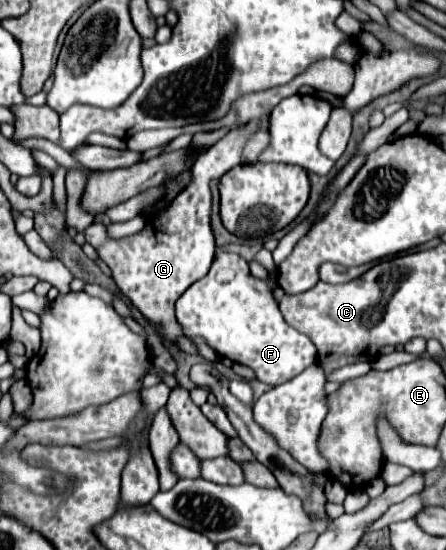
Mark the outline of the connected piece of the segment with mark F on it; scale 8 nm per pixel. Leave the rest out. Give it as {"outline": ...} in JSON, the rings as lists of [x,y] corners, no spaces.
{"outline":[[[215,253],[209,273],[203,279],[199,279],[197,283],[193,283],[177,299],[175,313],[177,313],[179,325],[183,327],[185,337],[205,339],[205,343],[211,349],[215,349],[221,357],[227,357],[235,363],[251,367],[257,373],[259,381],[269,383],[269,385],[281,385],[281,383],[293,379],[295,375],[299,375],[309,365],[313,365],[317,361],[317,349],[311,343],[311,339],[307,339],[307,335],[289,327],[285,323],[285,319],[281,317],[281,311],[279,311],[279,307],[271,295],[271,287],[269,287],[273,277],[275,277],[275,269],[269,271],[267,281],[255,279],[255,277],[251,277],[249,263],[243,257],[239,257],[235,253]]]}

